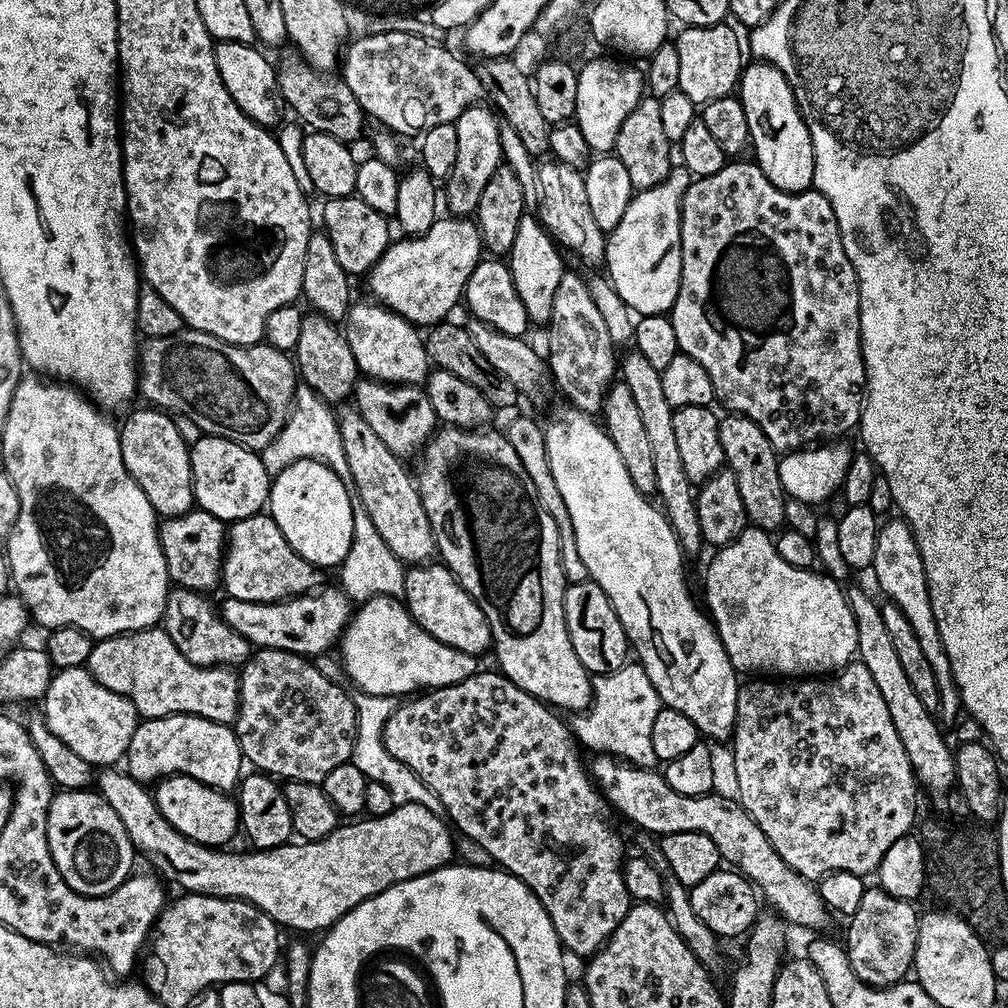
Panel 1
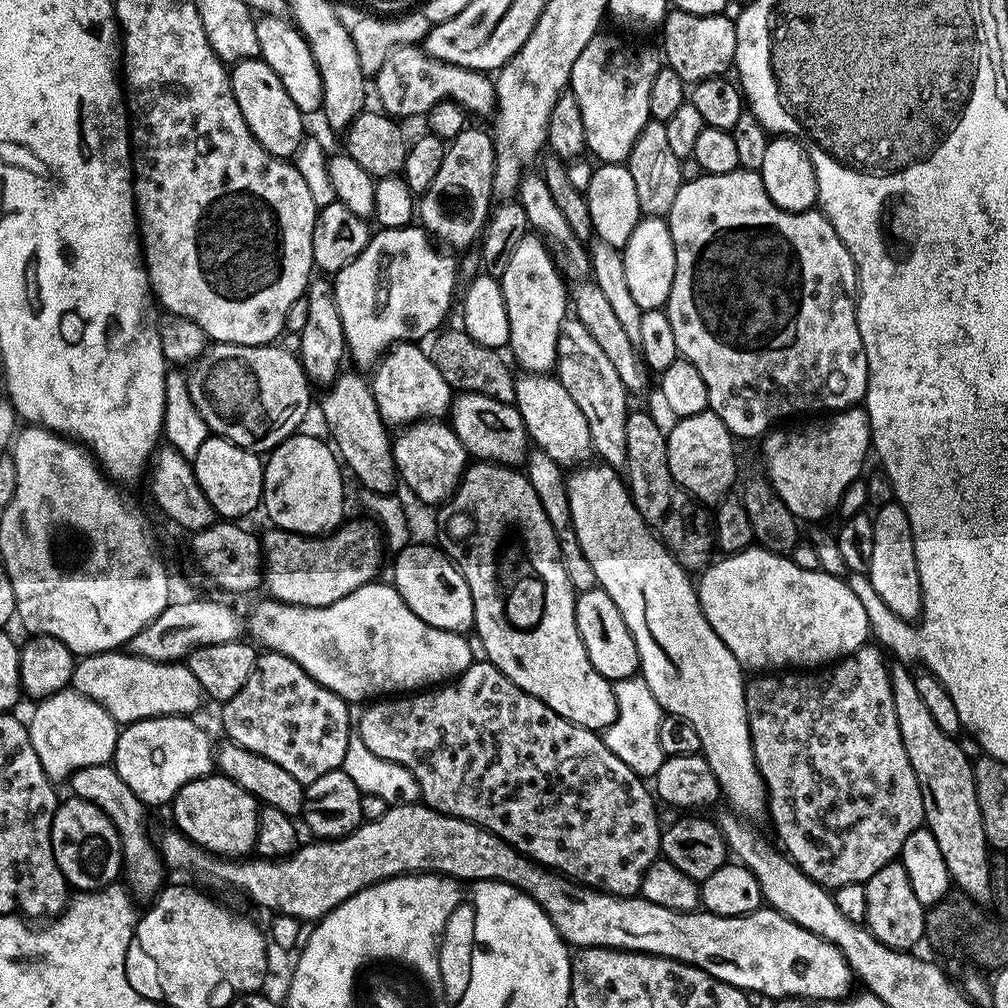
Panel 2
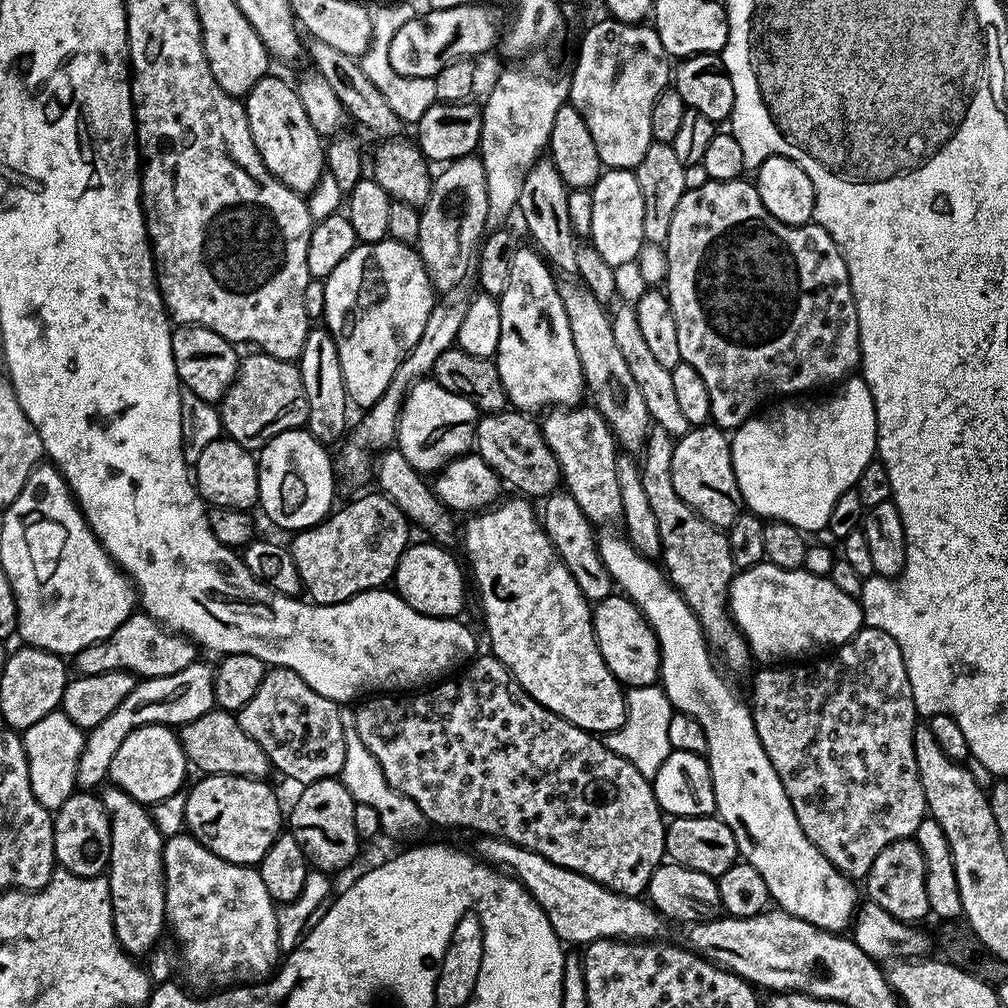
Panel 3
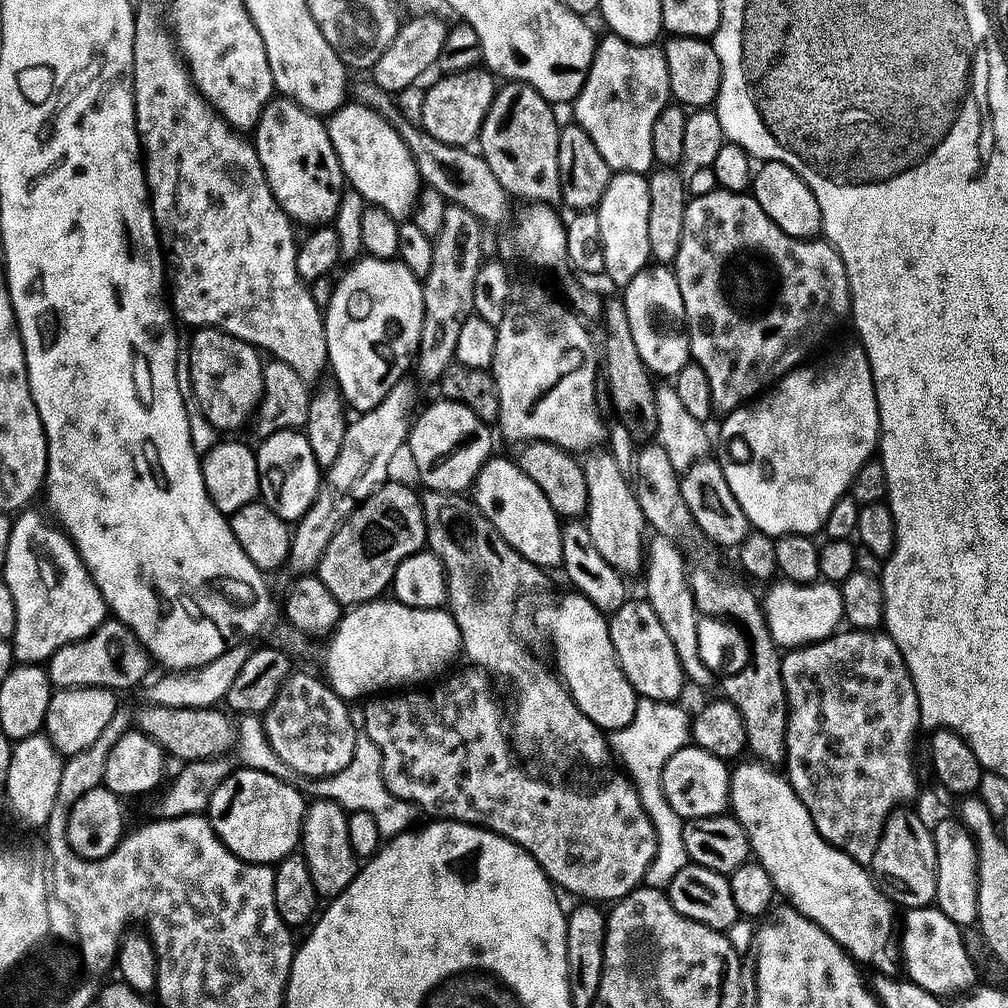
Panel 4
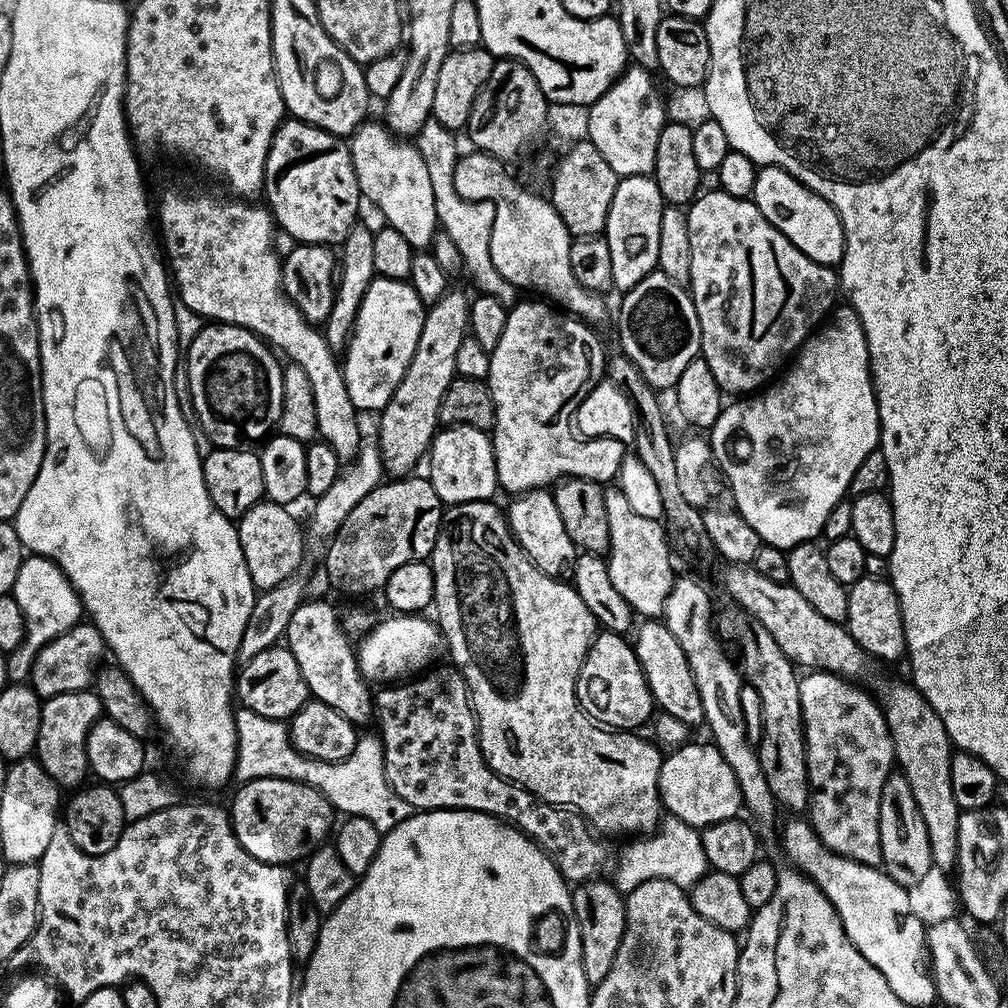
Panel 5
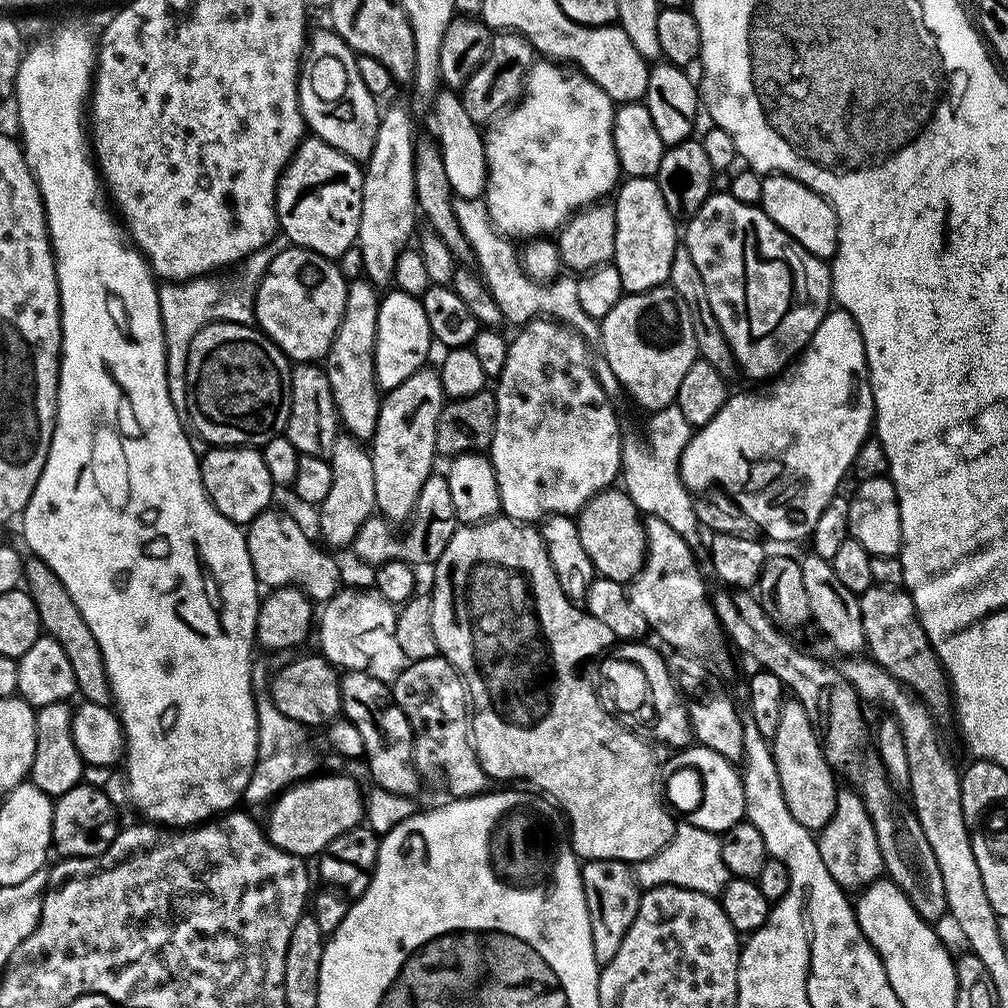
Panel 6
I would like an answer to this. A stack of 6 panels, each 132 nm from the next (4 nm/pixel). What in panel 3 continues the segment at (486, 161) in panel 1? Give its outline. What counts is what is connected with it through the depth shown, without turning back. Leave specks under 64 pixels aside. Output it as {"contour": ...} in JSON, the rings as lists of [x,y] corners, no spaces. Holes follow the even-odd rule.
{"contour":[[[479,155],[463,156],[457,160],[447,161],[446,166],[435,173],[430,190],[430,198],[420,209],[420,225],[418,238],[414,245],[426,266],[426,274],[430,278],[433,289],[437,293],[455,292],[460,284],[473,271],[478,260],[478,249],[486,235],[486,214],[488,199],[486,198],[486,174]]]}

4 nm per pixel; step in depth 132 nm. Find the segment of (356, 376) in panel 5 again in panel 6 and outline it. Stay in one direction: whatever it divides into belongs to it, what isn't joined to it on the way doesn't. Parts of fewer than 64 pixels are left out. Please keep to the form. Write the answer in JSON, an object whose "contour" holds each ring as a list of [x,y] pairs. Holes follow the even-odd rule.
{"contour":[[[392,290],[380,301],[378,310],[378,334],[374,346],[374,374],[381,390],[402,386],[410,374],[429,363],[428,351],[434,348],[430,322],[426,322],[426,310],[419,299],[399,290]]]}

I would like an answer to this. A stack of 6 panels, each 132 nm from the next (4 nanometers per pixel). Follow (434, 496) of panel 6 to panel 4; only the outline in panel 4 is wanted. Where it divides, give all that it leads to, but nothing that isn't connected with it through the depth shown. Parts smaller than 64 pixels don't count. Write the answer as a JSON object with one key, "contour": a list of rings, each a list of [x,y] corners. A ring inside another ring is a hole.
{"contour":[[[385,482],[379,490],[370,494],[355,510],[348,515],[348,520],[342,522],[338,534],[330,538],[330,546],[326,546],[326,554],[322,554],[318,575],[320,581],[334,594],[334,598],[342,606],[366,604],[385,595],[386,589],[394,578],[394,570],[410,554],[421,551],[428,539],[424,511],[420,505],[420,496],[412,488],[404,484]]]}

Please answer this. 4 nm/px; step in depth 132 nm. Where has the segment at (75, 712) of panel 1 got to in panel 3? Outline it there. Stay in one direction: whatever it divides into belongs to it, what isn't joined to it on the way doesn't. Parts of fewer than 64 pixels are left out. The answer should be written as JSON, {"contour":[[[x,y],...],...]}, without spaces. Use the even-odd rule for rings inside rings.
{"contour":[[[63,710],[46,714],[34,726],[23,729],[24,749],[30,766],[30,790],[43,808],[55,810],[64,805],[77,791],[78,758],[84,749],[85,729],[74,726]]]}

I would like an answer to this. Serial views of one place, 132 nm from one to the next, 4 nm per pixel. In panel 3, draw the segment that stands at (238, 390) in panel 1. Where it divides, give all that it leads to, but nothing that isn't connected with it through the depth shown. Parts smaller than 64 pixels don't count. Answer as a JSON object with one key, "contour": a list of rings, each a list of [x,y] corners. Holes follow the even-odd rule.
{"contour":[[[255,354],[244,356],[240,369],[236,372],[234,382],[228,387],[228,393],[219,401],[220,423],[227,439],[238,442],[243,448],[259,450],[268,440],[283,431],[303,429],[308,422],[308,407],[306,406],[306,390],[302,386],[302,374],[293,361],[279,360],[273,356]]]}

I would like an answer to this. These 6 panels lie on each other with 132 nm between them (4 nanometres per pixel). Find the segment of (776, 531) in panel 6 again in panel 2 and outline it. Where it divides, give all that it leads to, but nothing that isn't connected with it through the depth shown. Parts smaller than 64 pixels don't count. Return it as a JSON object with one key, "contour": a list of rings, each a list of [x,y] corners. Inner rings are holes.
{"contour":[[[863,407],[845,408],[813,420],[816,421],[805,428],[769,431],[762,440],[763,471],[778,498],[790,506],[801,522],[823,521],[823,516],[839,509],[846,486],[861,479],[864,459],[870,456],[872,448],[872,431],[868,425],[867,411]]]}

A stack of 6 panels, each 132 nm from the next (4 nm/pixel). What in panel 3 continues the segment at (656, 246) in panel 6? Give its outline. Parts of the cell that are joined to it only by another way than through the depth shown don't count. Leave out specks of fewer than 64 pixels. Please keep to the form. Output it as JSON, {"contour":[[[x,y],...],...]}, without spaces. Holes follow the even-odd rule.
{"contour":[[[609,168],[601,171],[590,191],[594,198],[590,243],[612,268],[623,269],[623,264],[631,265],[635,261],[646,243],[642,234],[642,190],[638,190],[638,178],[635,171]]]}

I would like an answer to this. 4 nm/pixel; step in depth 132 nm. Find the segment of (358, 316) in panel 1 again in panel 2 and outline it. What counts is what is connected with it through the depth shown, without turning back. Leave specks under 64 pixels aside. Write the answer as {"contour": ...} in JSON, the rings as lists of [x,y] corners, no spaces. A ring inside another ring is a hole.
{"contour":[[[416,342],[393,344],[381,356],[380,363],[371,373],[372,393],[385,424],[389,426],[407,426],[421,420],[438,420],[449,415],[454,390],[446,378],[438,374],[427,351],[420,347]]]}

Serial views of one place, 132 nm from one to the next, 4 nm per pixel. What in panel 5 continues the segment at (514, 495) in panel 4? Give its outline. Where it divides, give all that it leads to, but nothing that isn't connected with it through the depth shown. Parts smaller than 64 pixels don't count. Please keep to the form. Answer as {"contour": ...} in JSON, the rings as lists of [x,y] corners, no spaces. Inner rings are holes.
{"contour":[[[536,488],[532,492],[519,493],[513,500],[516,501],[506,508],[508,528],[512,531],[512,537],[532,559],[534,566],[538,566],[538,570],[557,578],[571,577],[578,549],[570,534],[566,534],[566,525],[562,523],[562,514],[558,514],[555,495],[551,491]]]}

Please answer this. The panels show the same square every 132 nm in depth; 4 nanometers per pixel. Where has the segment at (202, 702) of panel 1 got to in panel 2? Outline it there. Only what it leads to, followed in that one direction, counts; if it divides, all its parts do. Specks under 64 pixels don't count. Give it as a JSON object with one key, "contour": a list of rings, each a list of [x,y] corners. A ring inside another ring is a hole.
{"contour":[[[127,650],[99,652],[81,656],[72,671],[71,688],[86,694],[114,718],[117,725],[127,726],[155,716],[188,716],[196,714],[206,695],[187,663],[154,662]]]}

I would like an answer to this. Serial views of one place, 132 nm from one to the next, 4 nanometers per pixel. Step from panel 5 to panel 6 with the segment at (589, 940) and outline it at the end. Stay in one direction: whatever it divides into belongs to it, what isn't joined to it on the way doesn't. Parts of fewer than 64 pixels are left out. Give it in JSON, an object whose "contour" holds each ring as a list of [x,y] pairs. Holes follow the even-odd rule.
{"contour":[[[585,860],[580,869],[582,890],[586,894],[586,910],[590,914],[590,938],[594,942],[594,958],[597,964],[603,966],[618,954],[618,946],[622,946],[622,938],[626,938],[626,930],[634,922],[638,914],[638,906],[642,889],[636,883],[636,873],[623,860]]]}

